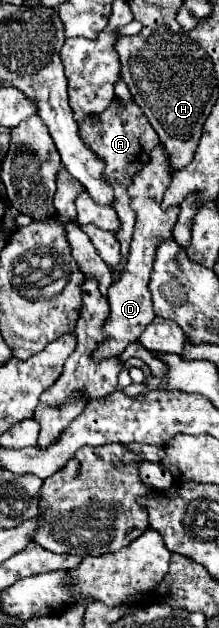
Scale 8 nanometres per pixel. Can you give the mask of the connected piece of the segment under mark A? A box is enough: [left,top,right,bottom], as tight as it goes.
[80,100,160,280]

